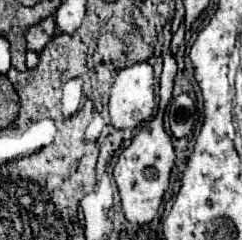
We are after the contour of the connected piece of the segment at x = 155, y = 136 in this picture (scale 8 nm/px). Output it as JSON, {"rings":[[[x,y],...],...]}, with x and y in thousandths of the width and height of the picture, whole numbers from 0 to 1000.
{"rings":[[[731,129],[715,142],[702,196],[682,233],[682,275],[674,275],[674,308],[665,308],[665,333],[657,333],[657,458],[649,458],[649,483],[591,517],[574,558],[550,575],[550,592],[500,633],[483,683],[475,683],[475,758],[483,758],[483,783],[492,783],[492,808],[500,808],[500,850],[508,850],[508,883],[517,883],[517,908],[550,933],[616,933],[657,858],[665,858],[665,833],[674,833],[674,808],[698,775],[698,725],[707,725],[711,700],[723,683],[723,625],[715,592],[707,592],[707,567],[690,558],[682,542],[682,517],[674,517],[674,483],[682,483],[682,450],[707,417],[707,383],[715,383],[715,325],[723,325],[723,300],[731,300],[731,267],[723,250],[723,225],[736,213],[748,183],[760,183],[764,154],[748,154],[748,129]]]}

